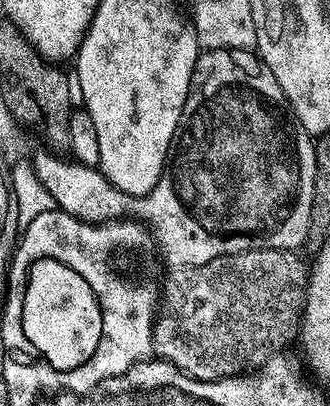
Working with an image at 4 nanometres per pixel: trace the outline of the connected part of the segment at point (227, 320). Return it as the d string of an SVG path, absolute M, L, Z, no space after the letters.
M245 250L239 254L229 254L199 266L183 266L171 269L170 275L164 278L164 293L160 298L160 315L154 325L153 353L161 361L168 362L181 374L201 382L215 382L221 378L237 378L247 372L261 371L274 354L281 354L290 341L297 339L302 325L302 311L306 308L306 288L308 285L308 266L298 259L299 255L292 250Z

